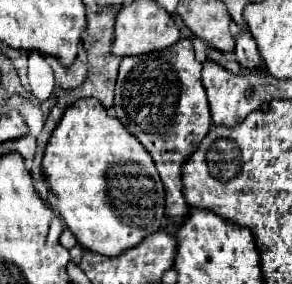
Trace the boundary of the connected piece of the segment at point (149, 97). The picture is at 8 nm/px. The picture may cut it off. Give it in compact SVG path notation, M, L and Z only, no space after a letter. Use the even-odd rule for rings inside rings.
M179 40L157 52L123 58L115 86L113 114L151 154L165 186L165 228L171 230L171 224L181 224L189 212L189 204L183 200L181 164L199 148L211 128L207 96L201 84L201 64L195 60L193 44Z

